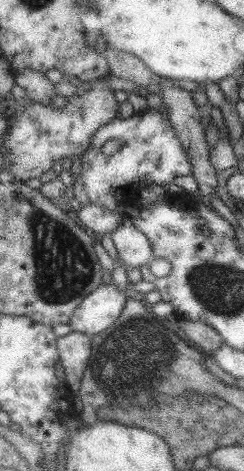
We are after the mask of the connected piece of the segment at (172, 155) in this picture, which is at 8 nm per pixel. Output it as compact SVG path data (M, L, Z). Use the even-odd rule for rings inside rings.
M153 108L136 111L129 118L114 118L100 126L82 157L83 170L73 185L75 201L81 206L99 205L117 214L125 200L124 187L145 188L152 184L163 187L173 183L179 176L192 175L191 162L170 124L167 112L160 113ZM113 139L121 142L121 149L116 154L105 156L103 145Z

